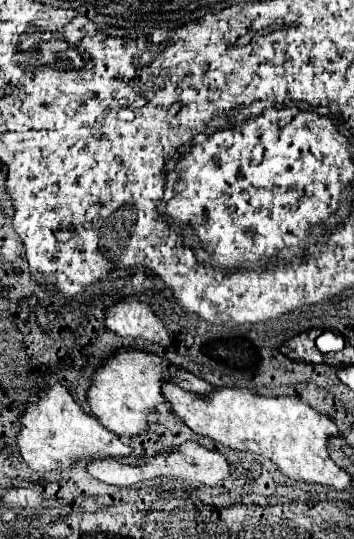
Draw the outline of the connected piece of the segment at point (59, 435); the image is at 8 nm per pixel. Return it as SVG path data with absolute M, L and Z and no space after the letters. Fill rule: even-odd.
M48 377L50 389L46 395L32 401L20 417L22 431L18 433L18 449L22 459L34 471L66 471L76 465L84 455L106 459L124 459L132 455L132 447L122 443L114 433L104 429L92 415L88 415L72 395L52 377ZM98 445L98 451L96 451Z

